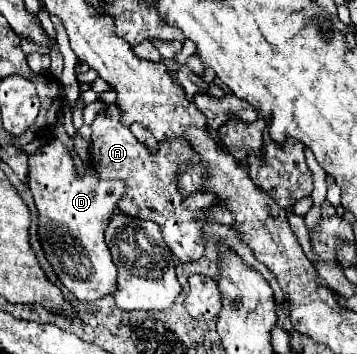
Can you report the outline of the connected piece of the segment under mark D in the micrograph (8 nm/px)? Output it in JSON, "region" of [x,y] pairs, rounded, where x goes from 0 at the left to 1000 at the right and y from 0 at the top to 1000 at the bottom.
{"region":[[[143,393],[81,438],[76,523],[109,596],[109,681],[160,788],[227,856],[255,856],[317,828],[328,766],[311,737],[305,698],[294,692],[289,653],[350,540],[345,511],[294,511],[255,472],[244,472],[238,489],[221,489],[204,460],[199,421],[176,398]]]}

